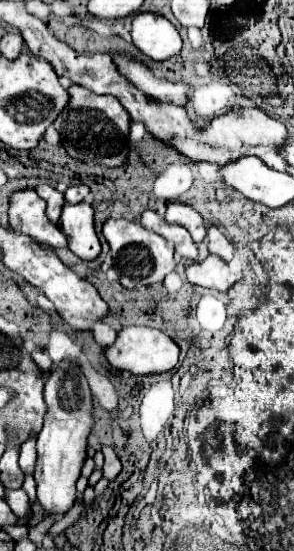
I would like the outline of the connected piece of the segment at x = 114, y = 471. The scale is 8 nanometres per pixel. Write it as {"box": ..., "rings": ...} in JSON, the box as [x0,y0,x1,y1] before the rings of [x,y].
{"box":[101,447,122,482],"rings":[[[102,447],[101,449],[104,455],[104,465],[102,471],[104,475],[108,477],[108,480],[111,482],[119,475],[122,470],[122,464],[116,451],[112,447]]]}

